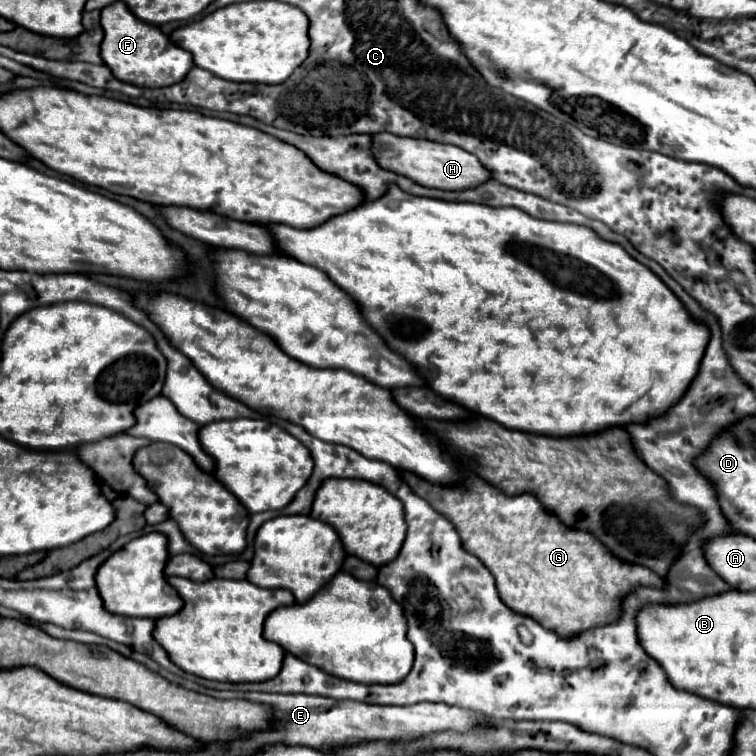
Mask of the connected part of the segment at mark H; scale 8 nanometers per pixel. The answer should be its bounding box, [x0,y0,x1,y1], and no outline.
[375,134,491,190]

